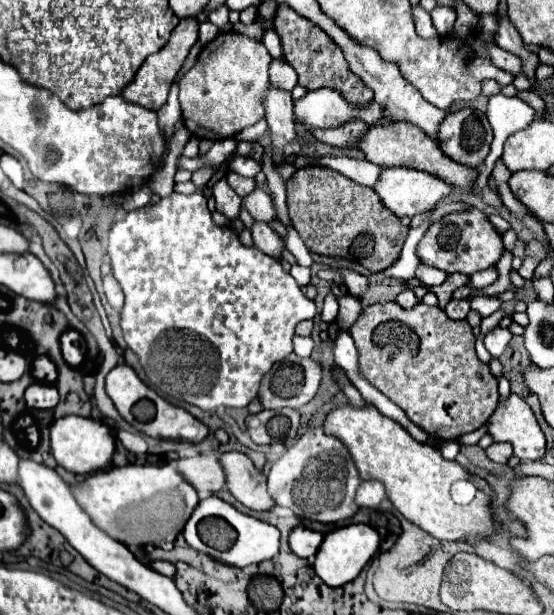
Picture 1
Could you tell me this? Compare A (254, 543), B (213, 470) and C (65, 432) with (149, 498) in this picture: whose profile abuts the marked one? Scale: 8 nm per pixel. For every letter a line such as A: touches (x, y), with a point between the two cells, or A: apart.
A: touches (190, 516)
B: touches (190, 483)
C: touches (98, 470)

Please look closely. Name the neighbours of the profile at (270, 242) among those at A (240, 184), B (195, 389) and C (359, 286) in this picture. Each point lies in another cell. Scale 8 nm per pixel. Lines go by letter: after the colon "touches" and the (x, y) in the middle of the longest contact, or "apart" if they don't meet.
A: apart
B: touches (265, 253)
C: apart

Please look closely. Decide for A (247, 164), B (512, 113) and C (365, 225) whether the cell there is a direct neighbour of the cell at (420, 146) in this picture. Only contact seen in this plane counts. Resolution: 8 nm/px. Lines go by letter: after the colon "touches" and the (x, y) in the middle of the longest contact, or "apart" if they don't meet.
A: apart
B: touches (476, 179)
C: apart

